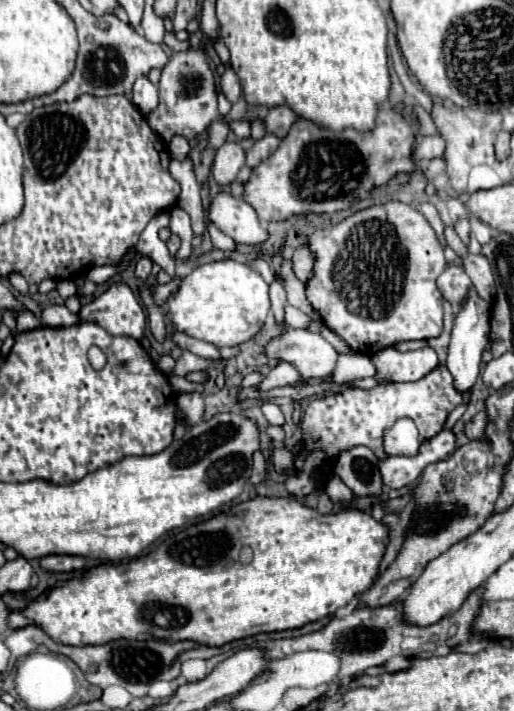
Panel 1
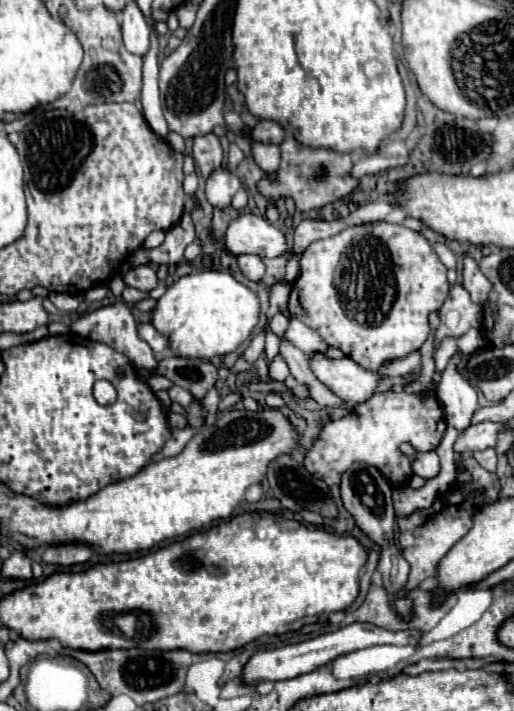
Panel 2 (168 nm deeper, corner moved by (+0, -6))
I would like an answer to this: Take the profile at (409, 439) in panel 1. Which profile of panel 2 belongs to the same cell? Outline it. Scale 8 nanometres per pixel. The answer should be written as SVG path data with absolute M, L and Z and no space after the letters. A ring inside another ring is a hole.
M406 442L402 444L402 454L406 454L406 458L410 458L412 464L412 472L422 476L424 480L434 478L440 472L440 464L438 464L438 454L434 450L426 452L426 454L418 454L418 450L414 450L412 446L406 446Z

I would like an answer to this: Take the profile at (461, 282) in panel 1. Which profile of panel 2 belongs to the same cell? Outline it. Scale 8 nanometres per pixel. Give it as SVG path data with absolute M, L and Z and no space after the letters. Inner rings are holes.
M454 282L444 306L440 308L440 326L435 335L435 347L439 348L445 337L462 336L470 328L480 326L482 326L482 308L470 300L470 292L460 282Z

